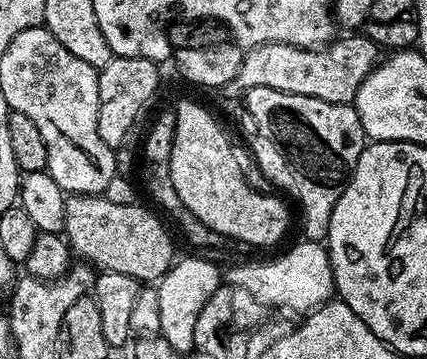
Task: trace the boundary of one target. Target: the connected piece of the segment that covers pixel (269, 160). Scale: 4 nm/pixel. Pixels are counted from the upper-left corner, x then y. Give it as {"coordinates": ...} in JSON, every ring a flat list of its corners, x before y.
{"coordinates":[[254,87,243,94,244,110,240,113,240,129,260,164,260,169,280,189,285,189,300,204,304,212,303,236,310,241,323,242,328,236,330,215,334,203,342,195,354,167,366,144,366,134,356,114,355,104,326,103,310,95,294,95,274,87]]}

